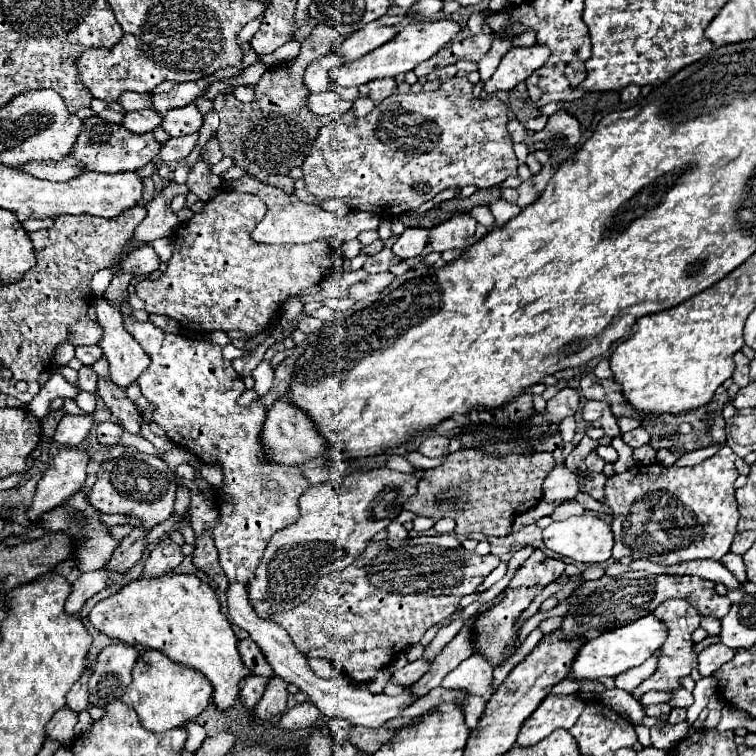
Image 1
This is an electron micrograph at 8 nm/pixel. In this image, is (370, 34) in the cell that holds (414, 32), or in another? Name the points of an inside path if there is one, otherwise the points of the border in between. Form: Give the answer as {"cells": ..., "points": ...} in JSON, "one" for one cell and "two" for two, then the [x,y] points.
{"cells":"two","points":[[344,62],[354,61],[363,57],[363,55],[368,55],[377,47],[381,47],[381,45],[391,41],[398,32]]}

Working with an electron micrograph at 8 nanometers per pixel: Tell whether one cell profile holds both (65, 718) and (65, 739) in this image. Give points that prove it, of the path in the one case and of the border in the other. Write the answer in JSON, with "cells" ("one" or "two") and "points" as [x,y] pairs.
{"cells":"one","points":[[67,729]]}

